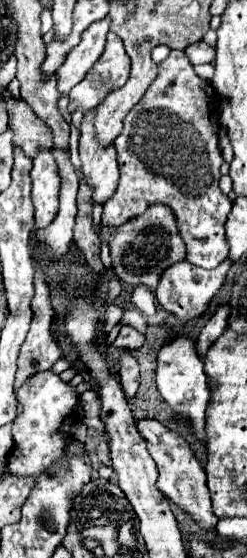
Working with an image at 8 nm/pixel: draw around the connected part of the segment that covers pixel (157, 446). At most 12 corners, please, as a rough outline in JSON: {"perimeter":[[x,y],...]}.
{"perimeter":[[137,421],[157,487],[201,529],[213,529],[205,469],[181,435]]}

